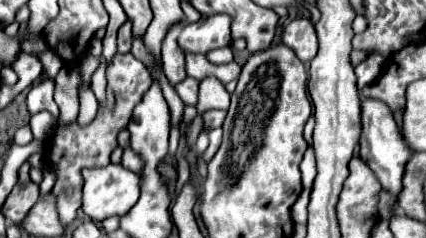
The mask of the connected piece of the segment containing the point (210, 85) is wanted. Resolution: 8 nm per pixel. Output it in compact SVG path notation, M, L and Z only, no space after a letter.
M205 77L199 83L197 111L205 113L209 109L229 109L229 93L217 77Z

